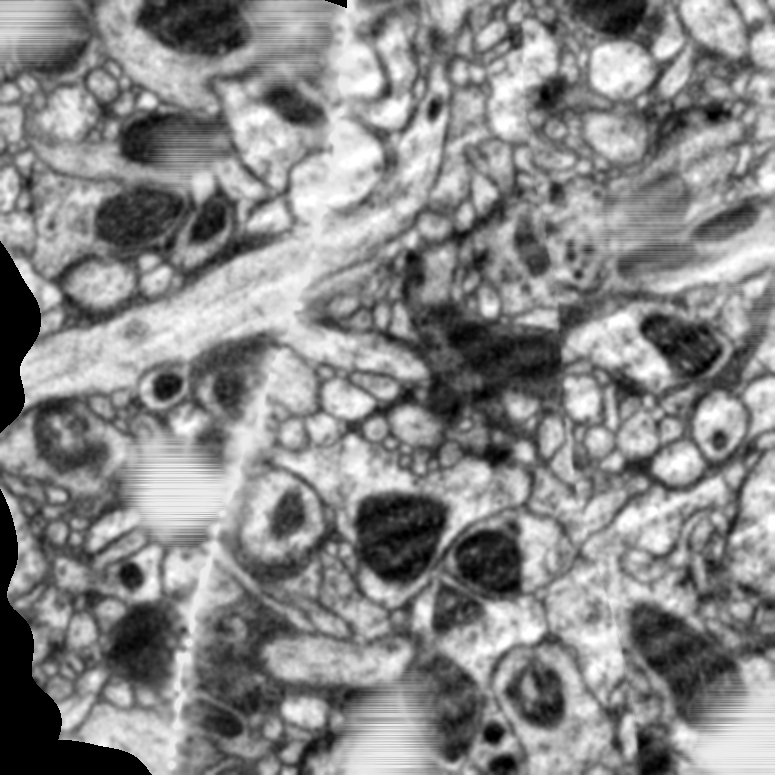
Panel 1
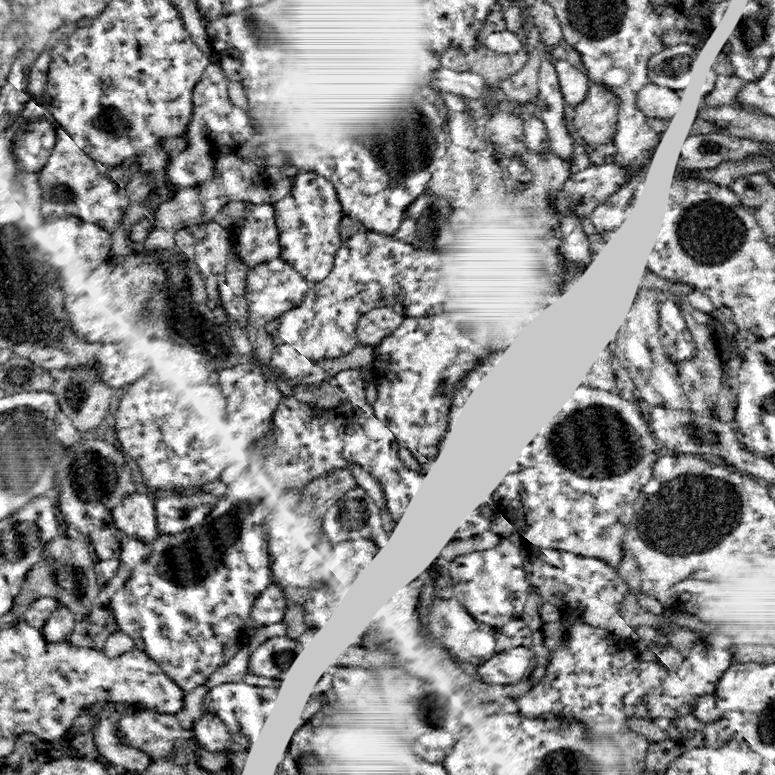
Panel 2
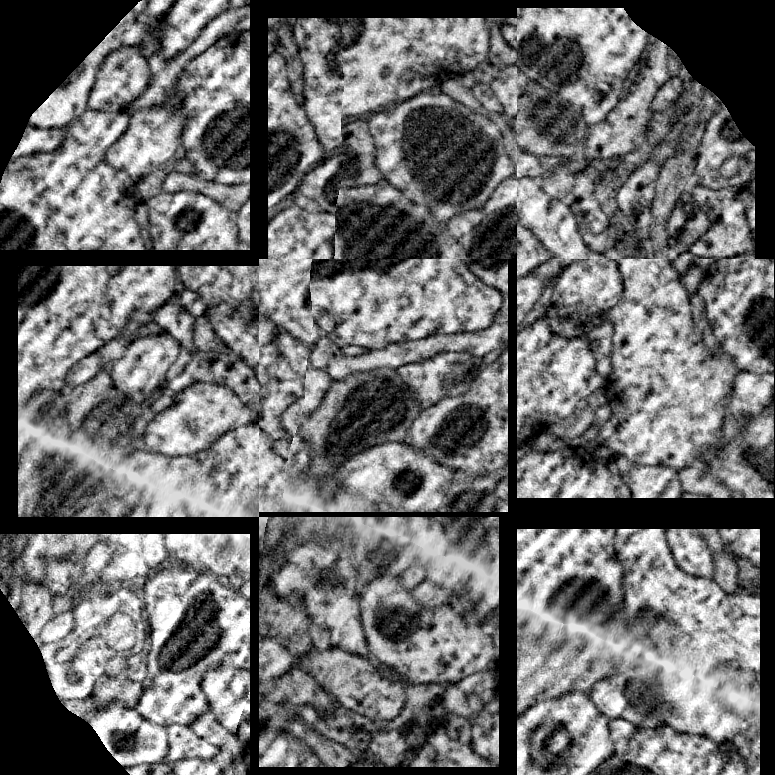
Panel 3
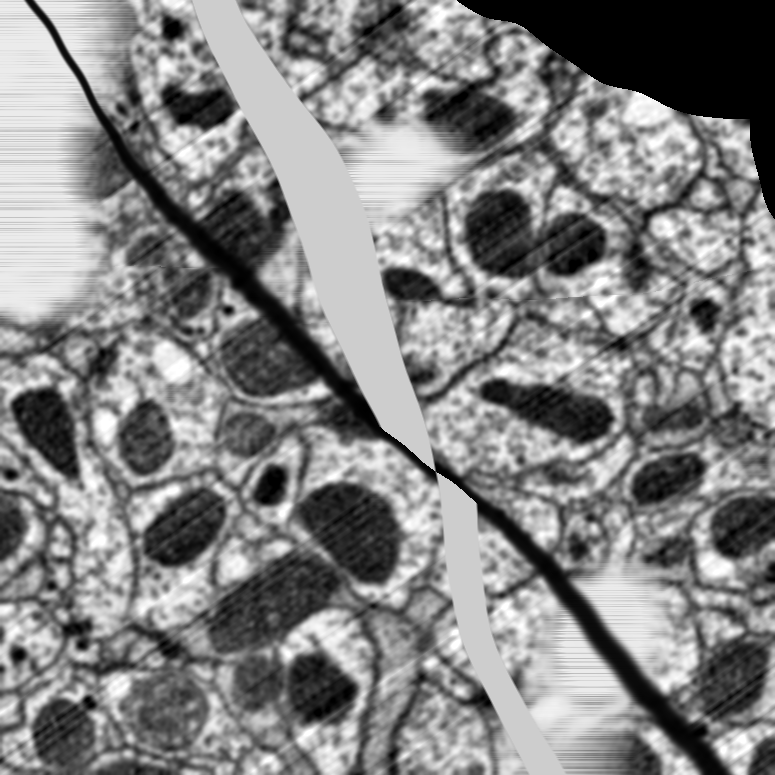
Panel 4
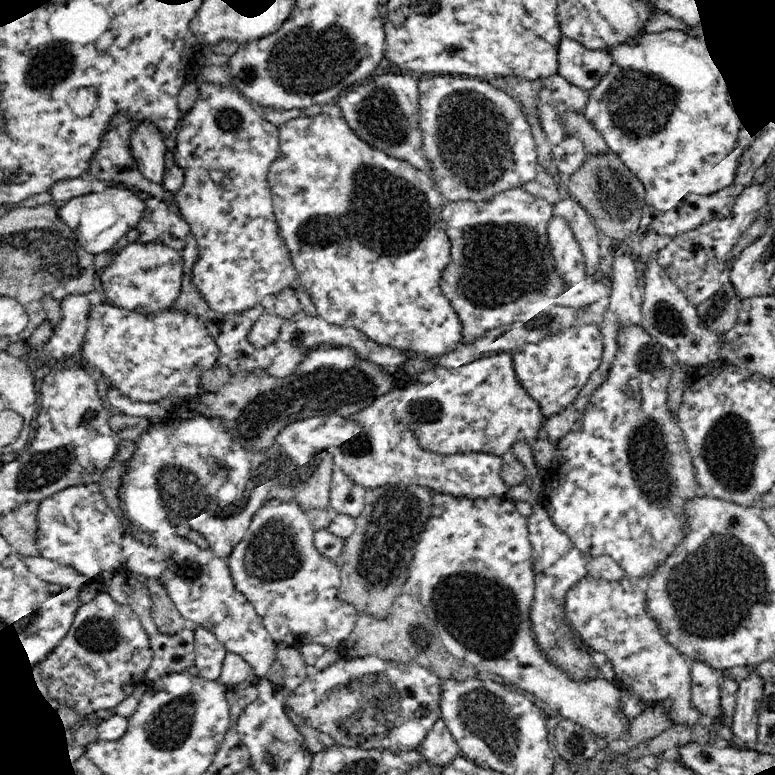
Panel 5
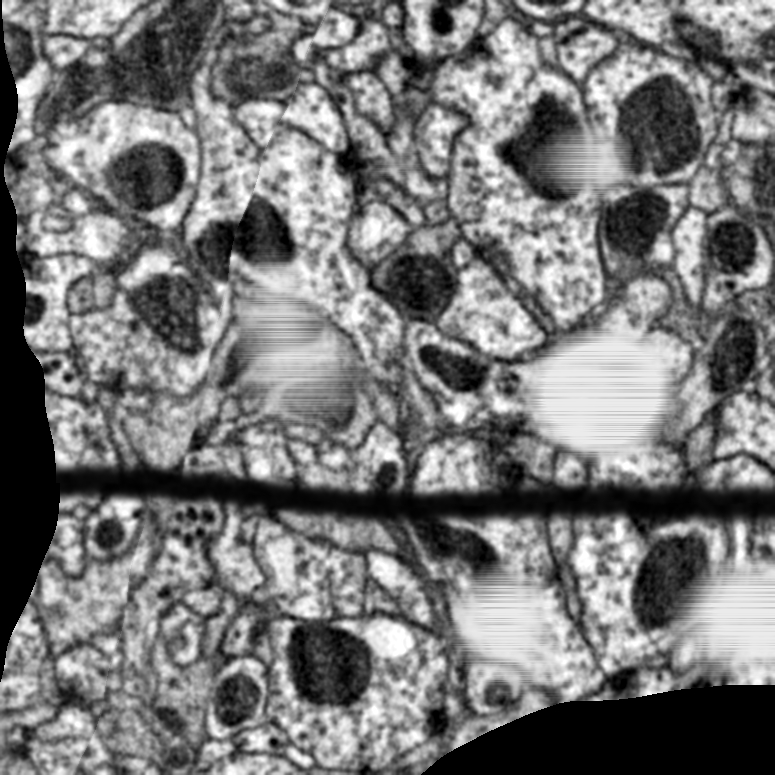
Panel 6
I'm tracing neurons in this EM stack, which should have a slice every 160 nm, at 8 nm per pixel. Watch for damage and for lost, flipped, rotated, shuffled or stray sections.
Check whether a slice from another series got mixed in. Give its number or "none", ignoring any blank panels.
1

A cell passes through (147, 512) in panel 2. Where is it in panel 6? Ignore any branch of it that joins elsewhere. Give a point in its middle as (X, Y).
(688, 236)

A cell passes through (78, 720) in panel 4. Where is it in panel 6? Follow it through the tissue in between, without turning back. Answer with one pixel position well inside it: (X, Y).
(235, 567)

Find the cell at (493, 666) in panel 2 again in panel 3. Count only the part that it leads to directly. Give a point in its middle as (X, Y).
(136, 376)

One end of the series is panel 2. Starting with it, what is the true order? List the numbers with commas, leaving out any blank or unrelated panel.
2, 6, 3, 5, 4

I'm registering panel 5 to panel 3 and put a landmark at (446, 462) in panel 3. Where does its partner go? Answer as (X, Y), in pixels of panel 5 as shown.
(391, 438)

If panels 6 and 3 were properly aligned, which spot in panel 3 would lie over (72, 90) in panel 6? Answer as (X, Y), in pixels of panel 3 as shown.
(0, 555)

